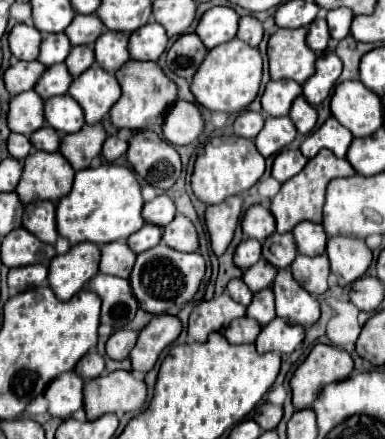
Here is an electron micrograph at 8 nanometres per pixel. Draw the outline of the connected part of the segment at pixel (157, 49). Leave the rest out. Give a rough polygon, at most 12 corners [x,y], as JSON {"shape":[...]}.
{"shape":[[149,22],[129,36],[133,60],[165,52],[165,28]]}

